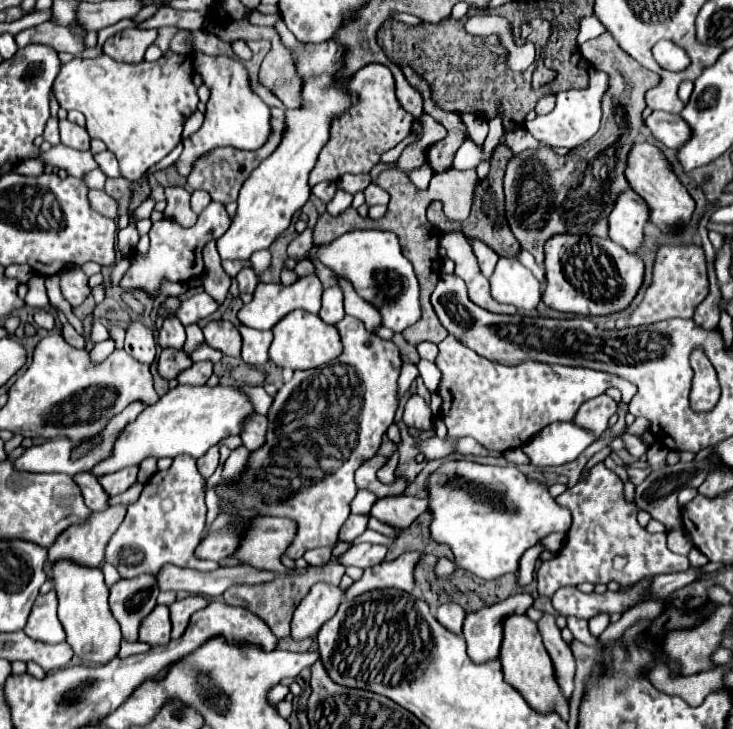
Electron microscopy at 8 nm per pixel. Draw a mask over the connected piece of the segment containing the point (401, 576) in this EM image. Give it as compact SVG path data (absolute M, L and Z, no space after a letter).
M404 553L394 561L384 561L370 569L364 569L360 581L354 581L352 587L346 591L346 599L354 599L372 589L386 589L396 587L406 593L414 589L414 567L424 557L424 553Z

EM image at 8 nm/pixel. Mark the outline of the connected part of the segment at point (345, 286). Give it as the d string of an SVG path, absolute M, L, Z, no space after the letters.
M342 279L342 281L338 283L338 287L340 287L342 293L344 293L346 315L352 315L352 317L360 319L370 333L376 333L376 329L382 325L382 321L380 321L380 311L378 311L374 305L370 305L368 301L364 301L362 297L358 297L358 293L356 293L354 287L350 285L350 281L344 281L344 279Z

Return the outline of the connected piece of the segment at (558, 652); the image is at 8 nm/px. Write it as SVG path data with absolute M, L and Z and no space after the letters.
M544 613L544 617L538 621L538 629L544 639L544 647L552 657L556 681L560 685L560 691L564 693L564 699L570 703L572 691L574 691L574 673L576 673L576 663L570 647L564 643L560 637L560 629L554 623L554 615Z

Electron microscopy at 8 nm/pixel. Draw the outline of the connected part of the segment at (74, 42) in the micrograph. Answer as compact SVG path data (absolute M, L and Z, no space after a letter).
M50 21L32 29L24 29L22 33L16 35L16 43L18 47L26 47L30 43L44 43L52 45L56 51L66 51L72 55L80 55L86 49L84 37L76 37L76 33Z

